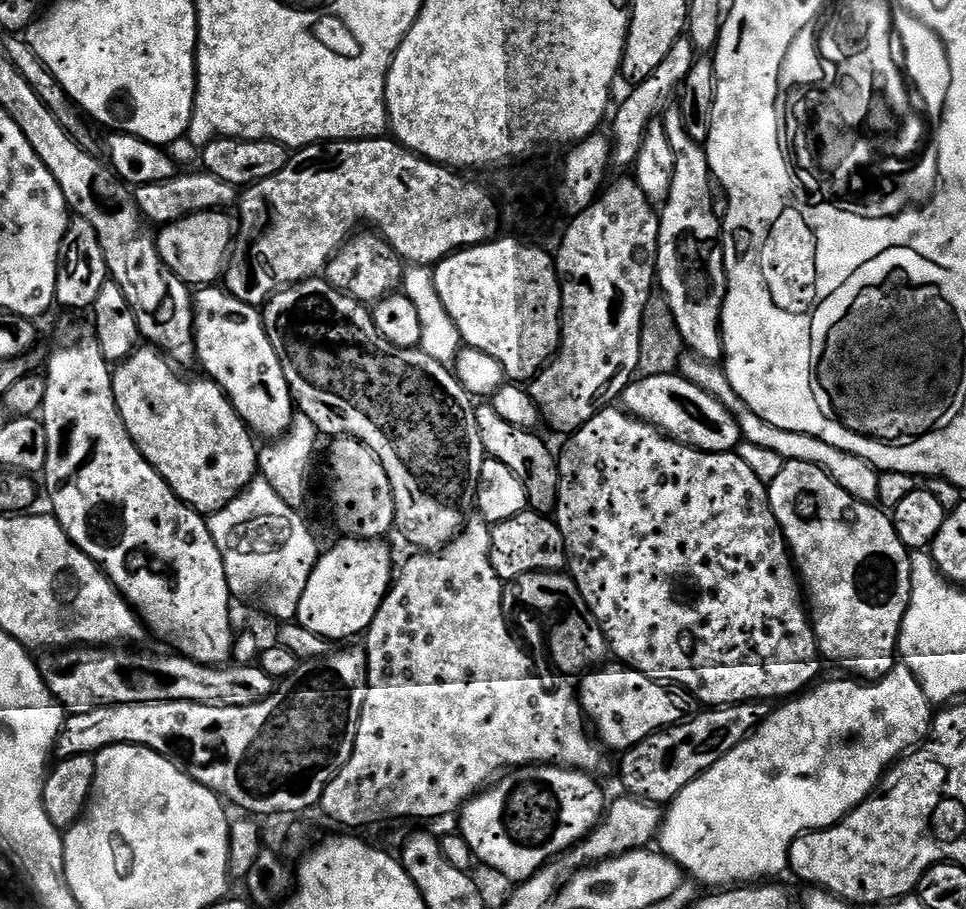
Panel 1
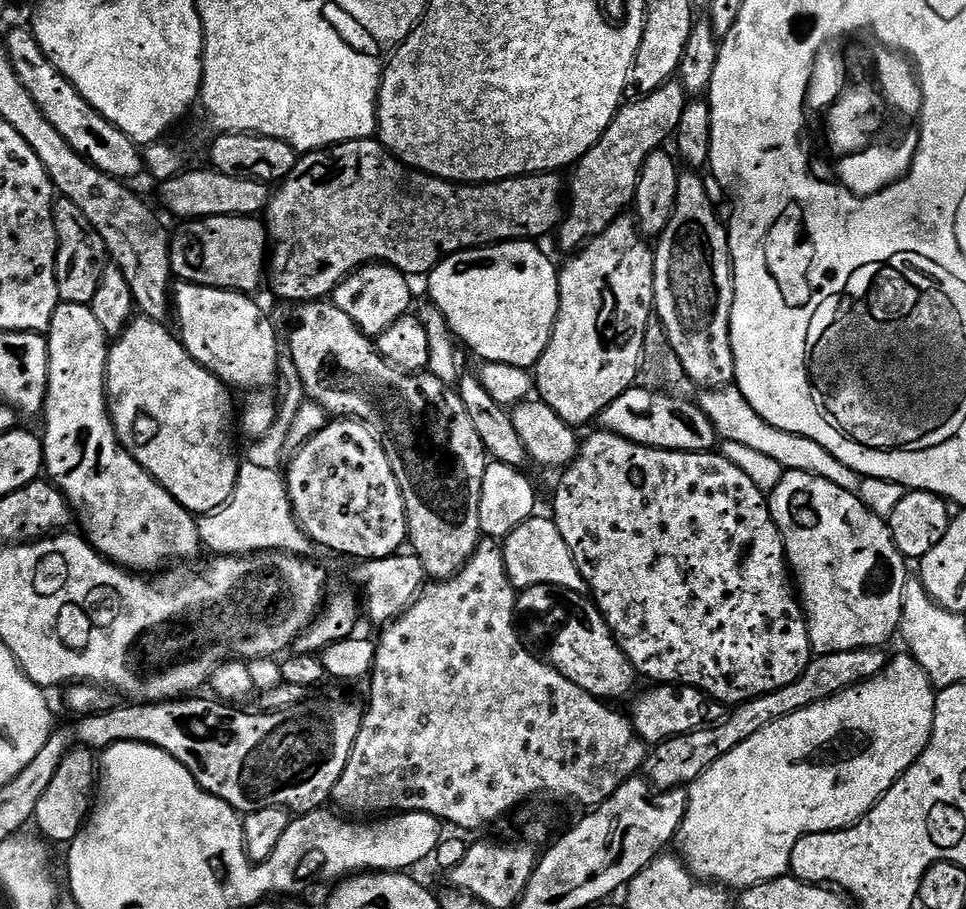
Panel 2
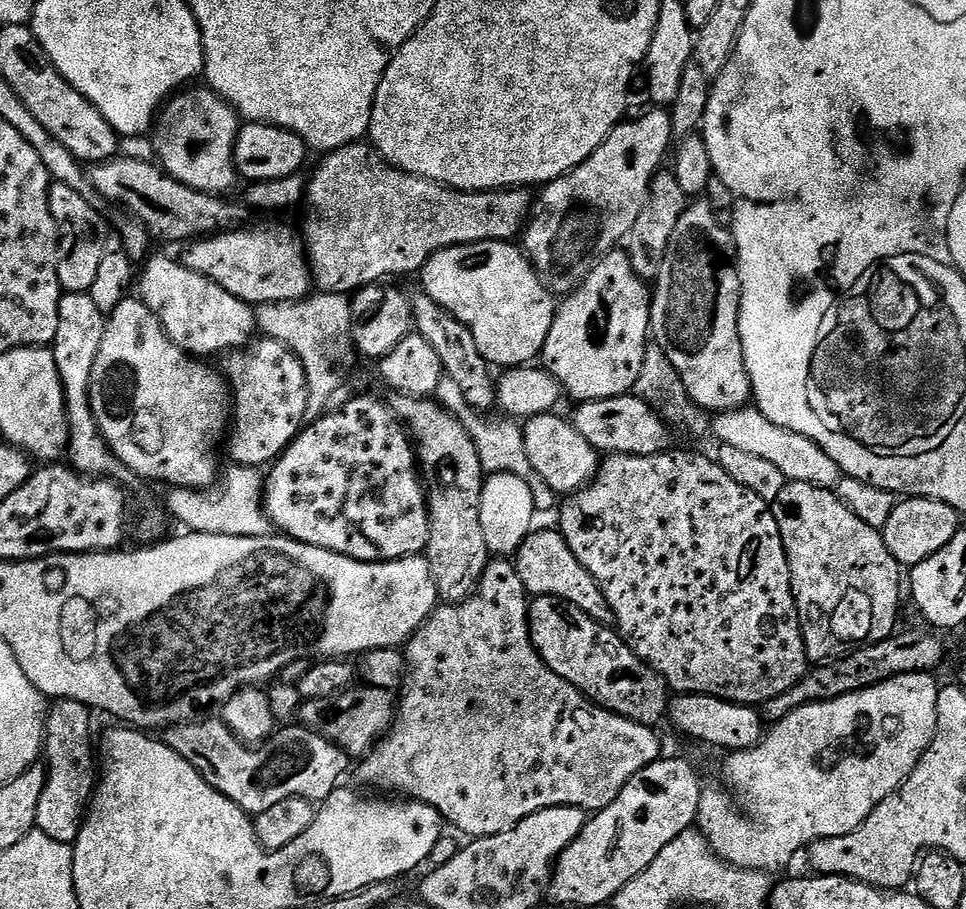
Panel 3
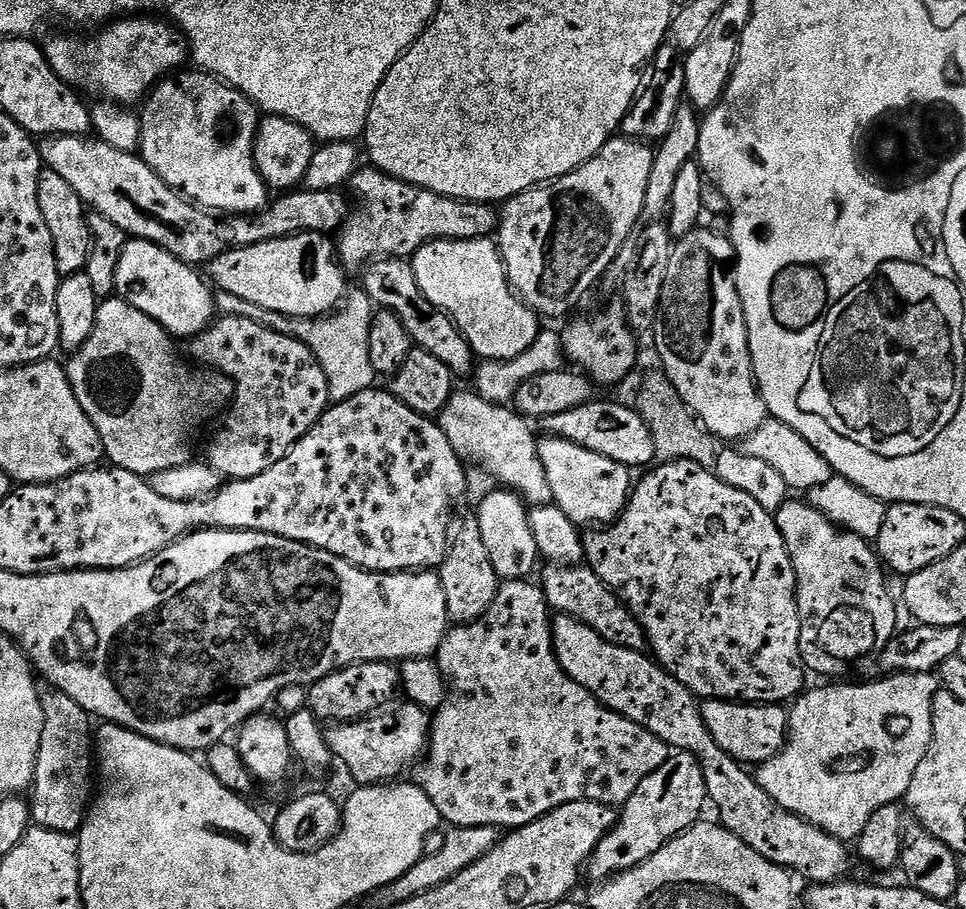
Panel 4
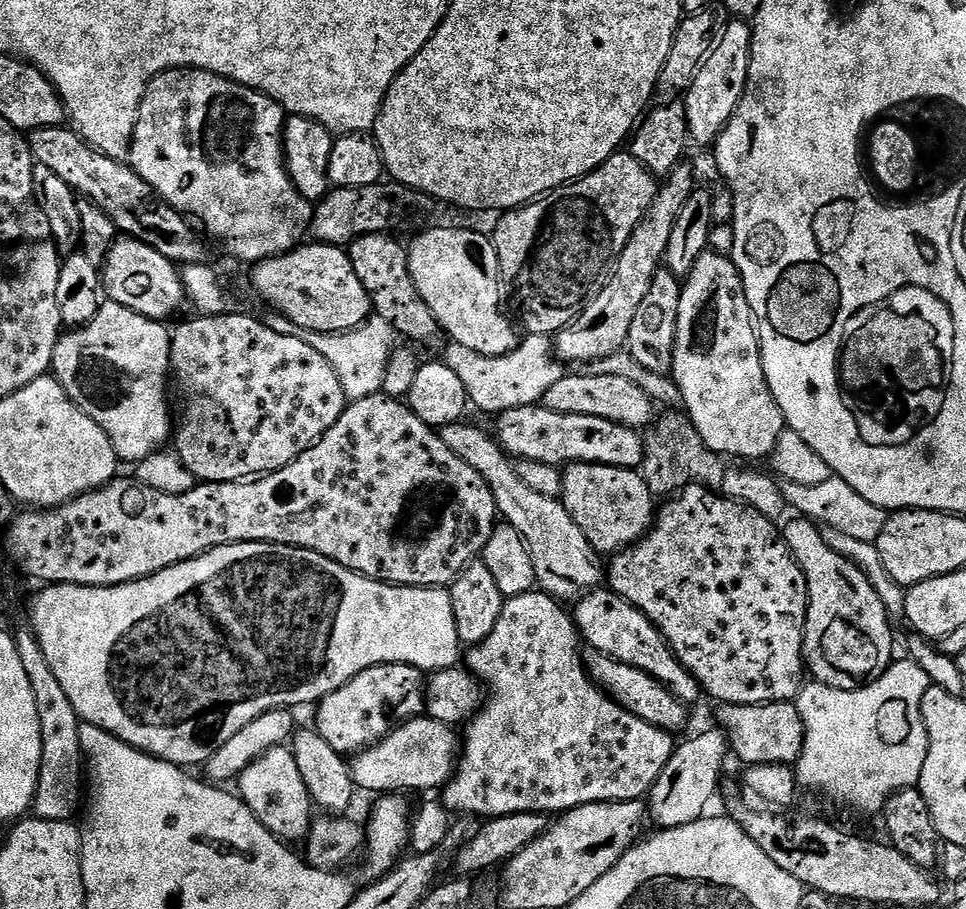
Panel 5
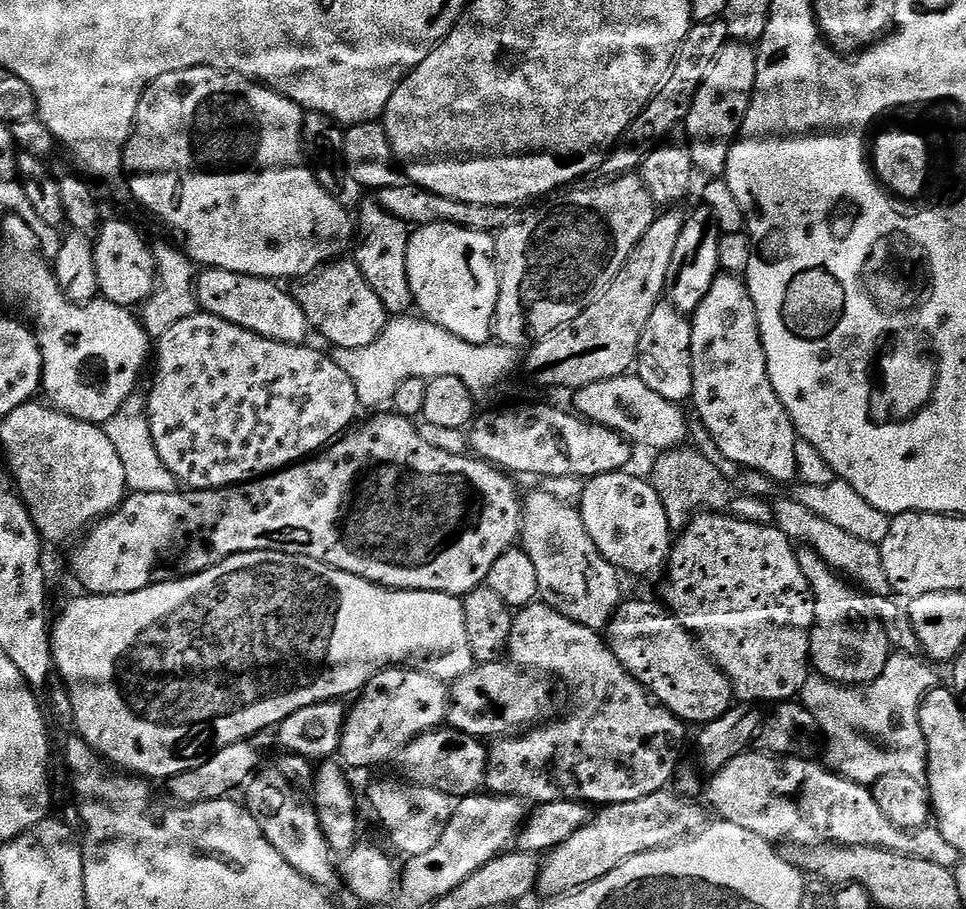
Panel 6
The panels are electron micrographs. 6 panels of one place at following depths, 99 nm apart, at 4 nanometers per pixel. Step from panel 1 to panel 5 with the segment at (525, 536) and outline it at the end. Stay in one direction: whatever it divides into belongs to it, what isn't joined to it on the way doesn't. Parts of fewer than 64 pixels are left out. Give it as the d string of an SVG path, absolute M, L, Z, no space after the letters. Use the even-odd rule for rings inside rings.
M601 586L585 592L575 601L574 607L576 609L571 609L570 615L576 621L581 641L591 651L601 652L618 662L626 662L626 666L634 666L650 674L658 682L667 684L672 693L689 706L695 705L695 700L702 696L700 683L681 666L654 622L650 622L642 610L626 602L626 598L607 586Z

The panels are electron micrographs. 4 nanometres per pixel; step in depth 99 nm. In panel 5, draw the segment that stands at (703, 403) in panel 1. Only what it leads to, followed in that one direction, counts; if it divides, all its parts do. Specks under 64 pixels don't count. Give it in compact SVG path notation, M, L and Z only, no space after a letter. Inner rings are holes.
M531 404L506 410L495 417L494 435L500 447L517 461L529 460L539 464L605 464L615 468L639 469L644 462L644 436L637 429L610 422L610 418L594 418L590 414L558 414L554 410Z

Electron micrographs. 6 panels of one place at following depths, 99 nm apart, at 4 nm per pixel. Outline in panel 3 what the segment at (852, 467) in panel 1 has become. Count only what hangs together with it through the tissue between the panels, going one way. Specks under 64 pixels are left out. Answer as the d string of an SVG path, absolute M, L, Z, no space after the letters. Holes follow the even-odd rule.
M755 406L717 412L711 417L710 432L711 428L720 444L734 446L743 453L754 454L763 461L771 462L782 470L788 482L806 482L819 488L835 489L842 479L840 467L836 465L834 458L830 458L830 454L826 454L826 450L822 450L822 446L794 430L770 422L770 418L766 418L766 414L762 414Z

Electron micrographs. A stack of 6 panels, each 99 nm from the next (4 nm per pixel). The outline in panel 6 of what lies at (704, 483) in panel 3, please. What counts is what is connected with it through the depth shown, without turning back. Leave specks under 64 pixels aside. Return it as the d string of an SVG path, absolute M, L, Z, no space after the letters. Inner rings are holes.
M711 512L703 516L693 517L688 525L675 537L671 551L668 554L666 571L663 573L664 589L661 590L659 599L663 607L672 613L673 620L693 637L700 649L705 652L708 659L723 672L728 685L732 687L732 695L737 701L754 704L757 706L775 706L781 702L792 702L799 697L804 683L810 675L810 649L812 646L812 624L816 621L816 598L812 594L812 586L808 582L808 576L802 574L802 566L796 557L797 549L793 541L789 540L772 524L758 525L754 522L739 520L738 517L725 514L714 516Z

